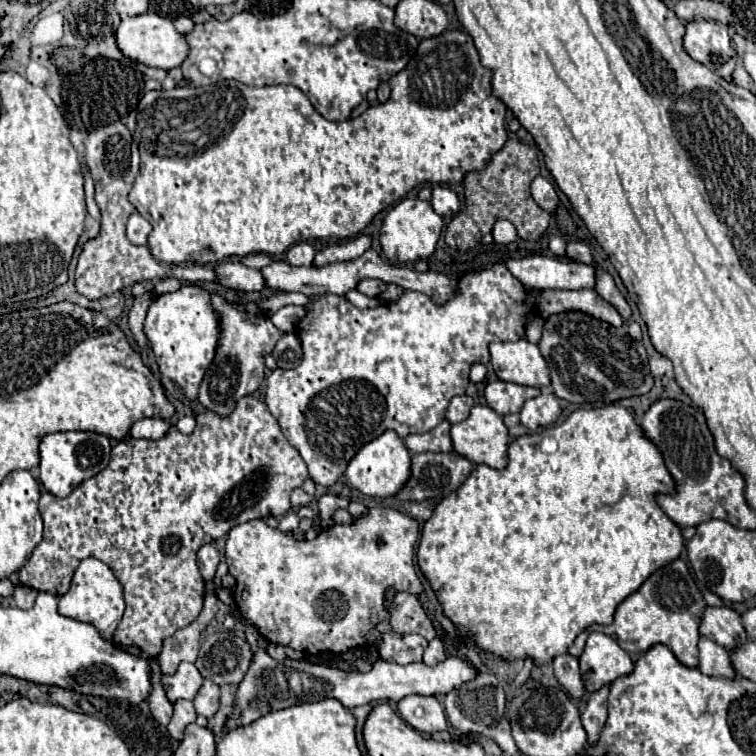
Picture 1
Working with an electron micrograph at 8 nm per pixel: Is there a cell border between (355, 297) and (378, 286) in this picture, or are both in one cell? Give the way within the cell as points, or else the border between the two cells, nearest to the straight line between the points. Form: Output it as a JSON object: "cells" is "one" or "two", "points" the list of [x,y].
{"cells":"two","points":[[356,289],[360,291],[360,293],[363,293],[368,297],[378,298]]}

